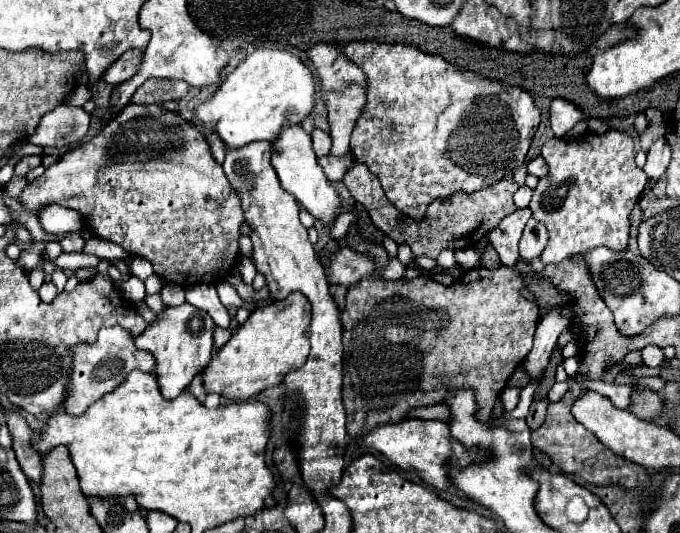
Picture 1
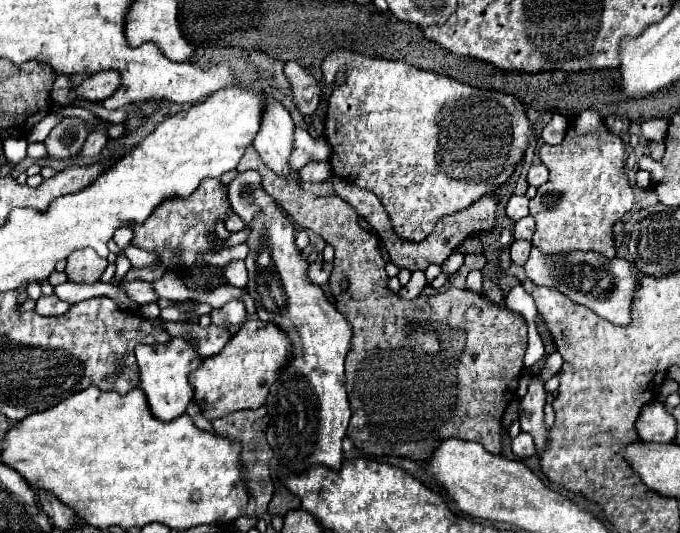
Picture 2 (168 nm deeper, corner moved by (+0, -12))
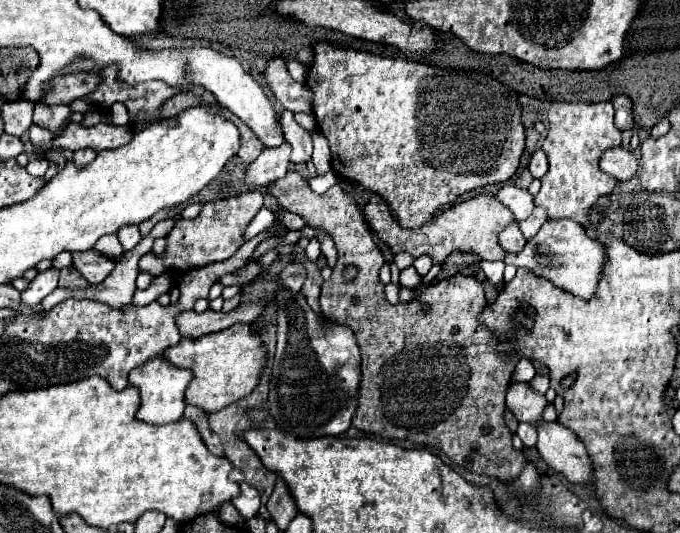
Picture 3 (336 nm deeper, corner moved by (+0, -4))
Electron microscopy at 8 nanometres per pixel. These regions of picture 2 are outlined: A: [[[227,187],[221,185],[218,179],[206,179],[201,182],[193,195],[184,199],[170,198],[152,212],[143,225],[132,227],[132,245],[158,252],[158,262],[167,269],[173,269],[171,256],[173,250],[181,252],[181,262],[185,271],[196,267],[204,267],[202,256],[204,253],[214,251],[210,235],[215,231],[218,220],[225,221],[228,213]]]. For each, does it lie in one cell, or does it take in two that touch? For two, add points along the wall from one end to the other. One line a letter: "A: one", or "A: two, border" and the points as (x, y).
A: one

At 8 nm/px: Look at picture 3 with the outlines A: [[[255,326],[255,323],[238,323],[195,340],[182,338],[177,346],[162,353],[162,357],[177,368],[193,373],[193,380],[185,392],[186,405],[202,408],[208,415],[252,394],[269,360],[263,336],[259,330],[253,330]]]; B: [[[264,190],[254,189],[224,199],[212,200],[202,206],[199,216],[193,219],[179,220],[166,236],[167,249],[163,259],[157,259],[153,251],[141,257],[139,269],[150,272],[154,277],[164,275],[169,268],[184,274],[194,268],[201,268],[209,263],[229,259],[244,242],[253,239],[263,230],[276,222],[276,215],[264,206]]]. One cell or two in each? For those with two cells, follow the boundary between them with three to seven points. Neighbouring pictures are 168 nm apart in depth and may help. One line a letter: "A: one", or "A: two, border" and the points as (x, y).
A: one
B: two, border (263, 204), (246, 226), (242, 236), (243, 242)

